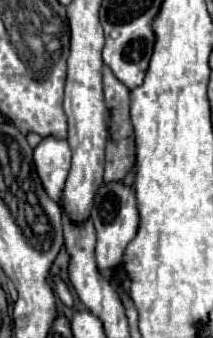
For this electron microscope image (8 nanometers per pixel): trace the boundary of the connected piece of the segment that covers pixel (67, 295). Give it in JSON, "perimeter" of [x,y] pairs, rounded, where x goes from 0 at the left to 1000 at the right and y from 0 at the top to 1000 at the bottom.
{"perimeter":[[[272,817],[244,822],[254,837],[254,861],[268,879],[319,908],[338,908],[347,888],[319,843]]]}

